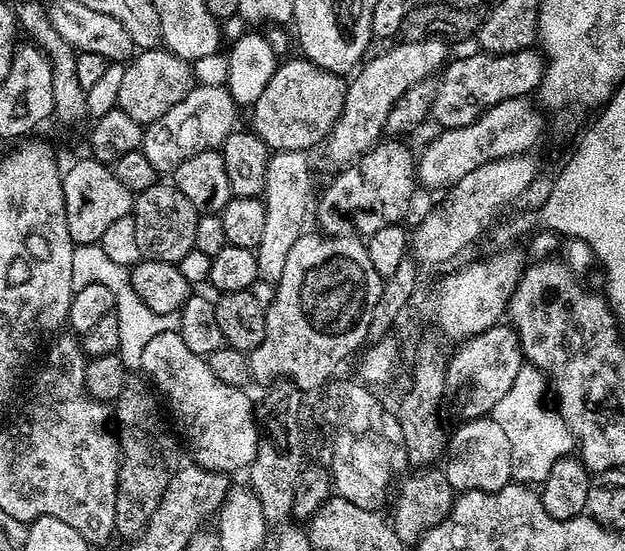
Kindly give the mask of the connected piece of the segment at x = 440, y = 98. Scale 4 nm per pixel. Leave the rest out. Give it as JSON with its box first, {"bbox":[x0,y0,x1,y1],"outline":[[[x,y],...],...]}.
{"bbox":[431,50,545,128],"outline":[[[536,50],[520,51],[514,55],[476,54],[457,59],[454,63],[452,60],[440,74],[431,108],[432,122],[437,122],[438,128],[471,125],[471,121],[499,105],[499,101],[529,97],[532,91],[534,94],[540,88],[541,78],[545,76],[545,60]]]}

